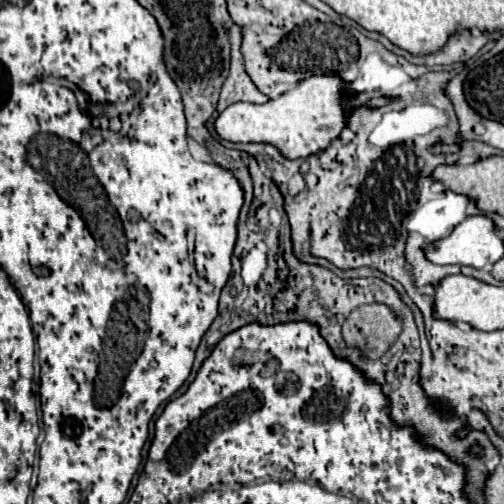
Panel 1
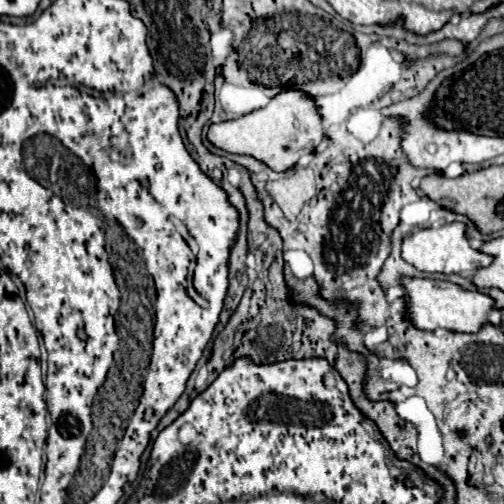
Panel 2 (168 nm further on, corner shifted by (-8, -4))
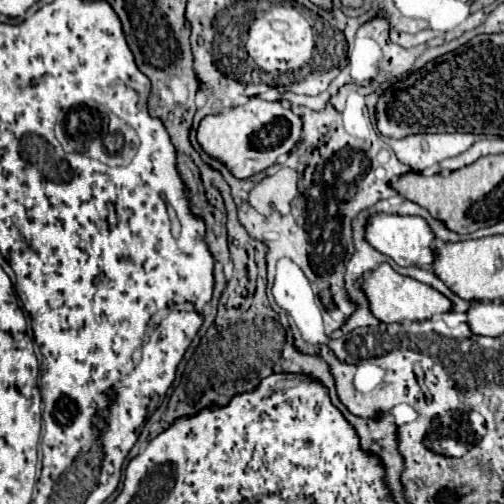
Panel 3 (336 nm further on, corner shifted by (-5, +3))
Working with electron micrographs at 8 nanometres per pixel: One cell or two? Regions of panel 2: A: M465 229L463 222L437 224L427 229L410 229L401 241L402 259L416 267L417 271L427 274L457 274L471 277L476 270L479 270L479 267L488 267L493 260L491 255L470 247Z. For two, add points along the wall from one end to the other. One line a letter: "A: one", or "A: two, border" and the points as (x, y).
A: one

